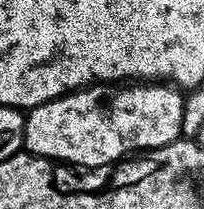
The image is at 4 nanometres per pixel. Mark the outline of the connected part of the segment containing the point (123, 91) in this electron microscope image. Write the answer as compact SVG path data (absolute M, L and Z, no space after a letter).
M98 82L87 88L78 88L76 92L67 92L60 96L58 100L48 100L45 104L40 104L28 109L25 116L25 142L24 151L33 153L34 156L46 156L54 162L60 162L65 166L78 166L82 164L85 168L101 168L104 164L113 164L120 156L125 156L128 152L141 152L162 148L171 142L175 142L181 136L181 123L183 122L183 102L184 95L176 87L165 82Z

